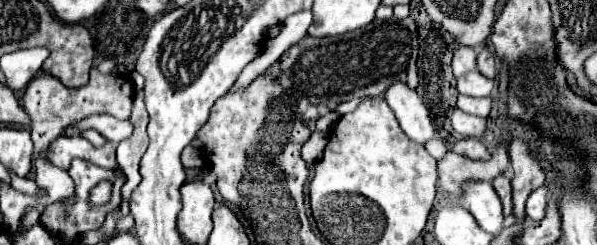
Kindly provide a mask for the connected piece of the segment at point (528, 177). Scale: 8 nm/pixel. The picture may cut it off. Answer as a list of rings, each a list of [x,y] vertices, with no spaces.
[[[514,140],[510,144],[510,162],[512,162],[512,216],[518,220],[524,220],[524,204],[530,192],[540,188],[544,184],[544,172],[538,166],[534,158],[530,158],[530,152],[522,140]]]

